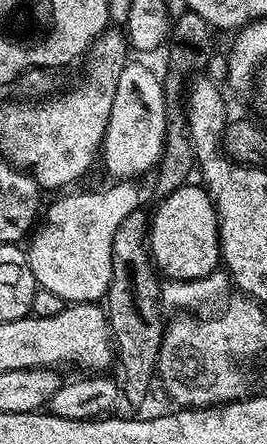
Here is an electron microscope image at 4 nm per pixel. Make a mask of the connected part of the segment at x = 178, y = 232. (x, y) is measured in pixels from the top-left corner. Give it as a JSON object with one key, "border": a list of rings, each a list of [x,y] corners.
{"border":[[[187,182],[176,189],[170,196],[163,196],[158,209],[153,210],[149,217],[149,249],[150,257],[163,277],[171,281],[186,281],[202,279],[210,272],[215,271],[220,264],[218,250],[218,215],[214,213],[214,203],[205,187],[197,183]]]}

